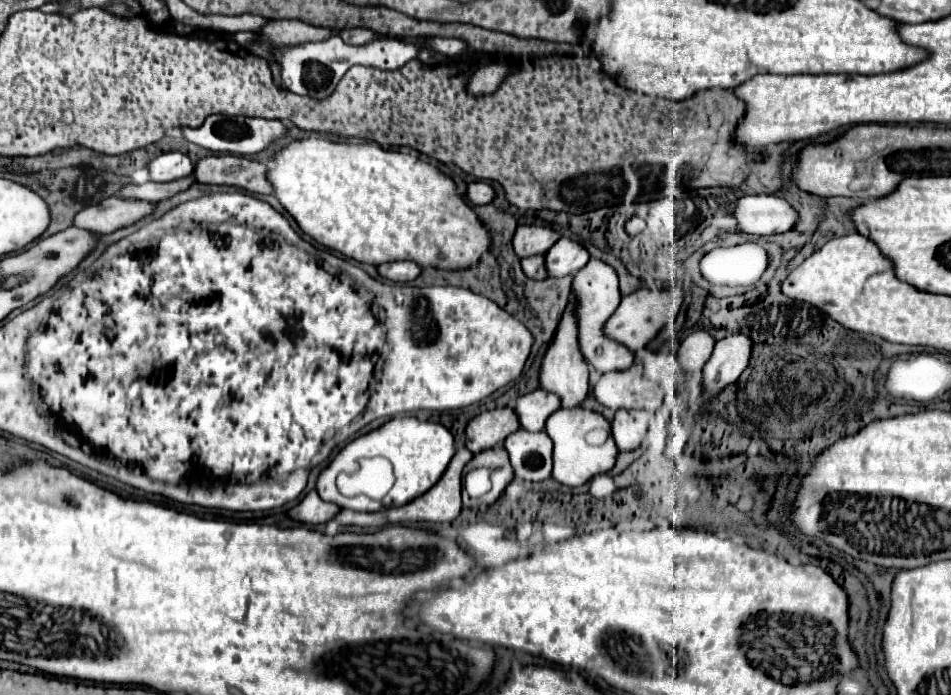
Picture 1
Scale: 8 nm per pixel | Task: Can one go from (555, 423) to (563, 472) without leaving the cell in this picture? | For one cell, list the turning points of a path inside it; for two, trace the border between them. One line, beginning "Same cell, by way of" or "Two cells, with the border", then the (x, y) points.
Same cell, by way of (569, 448)

